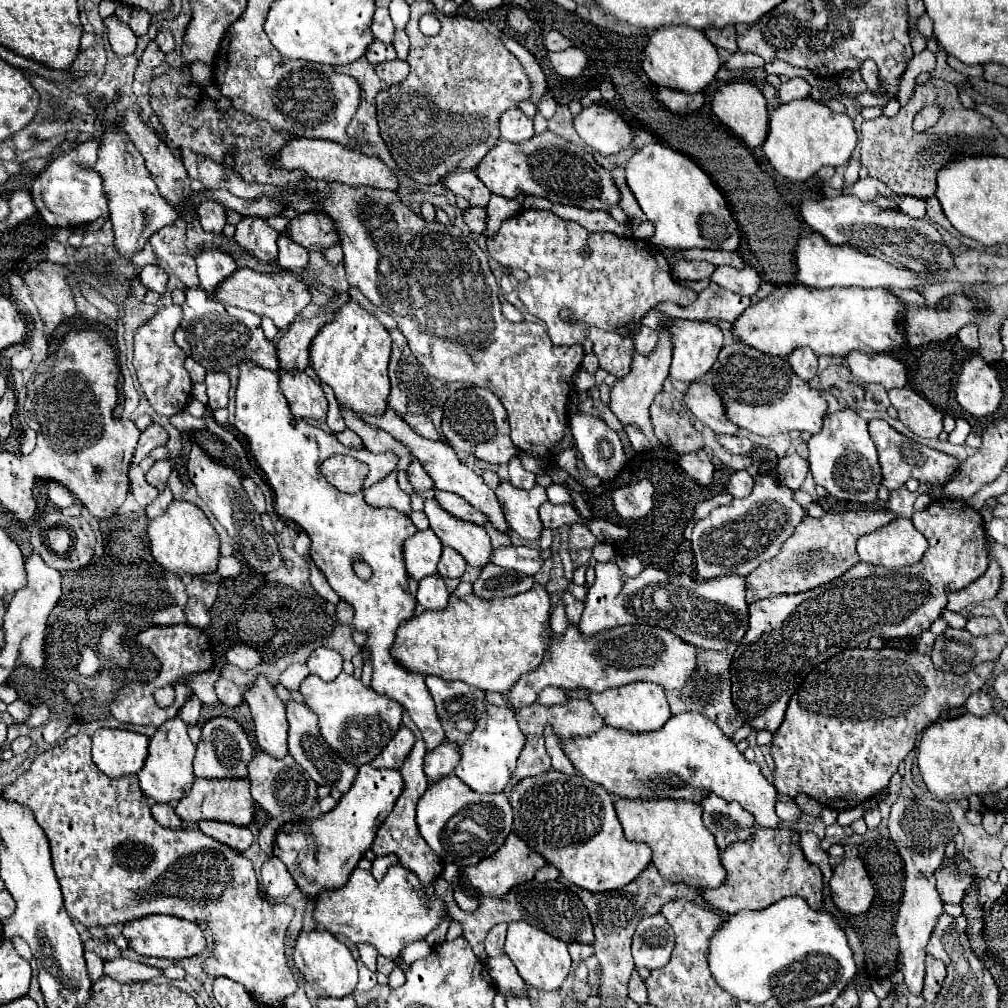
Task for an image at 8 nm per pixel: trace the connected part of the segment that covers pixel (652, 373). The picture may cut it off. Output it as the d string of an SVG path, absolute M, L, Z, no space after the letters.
M659 332L659 344L655 346L655 350L647 356L635 354L633 358L633 368L631 368L631 376L617 380L615 386L611 388L611 410L613 414L621 420L623 426L627 424L635 424L643 430L643 434L649 438L651 446L661 446L661 442L657 440L657 436L653 434L653 426L649 420L649 406L655 398L657 392L663 390L663 380L669 374L669 364L671 364L671 352L673 352L673 344L671 344L671 336L669 332Z

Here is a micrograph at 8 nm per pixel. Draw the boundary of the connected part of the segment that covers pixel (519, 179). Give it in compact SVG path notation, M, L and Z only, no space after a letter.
M553 132L535 134L533 138L513 144L499 140L477 164L477 178L493 192L505 198L539 196L555 204L571 204L587 210L611 210L619 204L619 190L611 174L595 164L593 156L581 146L559 138Z

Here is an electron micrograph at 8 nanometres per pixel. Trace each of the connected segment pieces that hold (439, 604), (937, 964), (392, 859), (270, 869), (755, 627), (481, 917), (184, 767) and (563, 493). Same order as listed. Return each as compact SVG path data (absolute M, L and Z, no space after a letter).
M433 574L433 576L425 576L419 582L419 590L415 598L425 610L441 610L447 606L449 592L445 588L443 578L439 574Z
M927 956L927 974L925 974L925 986L923 986L923 998L931 1004L937 998L937 992L943 986L943 980L947 976L945 964L933 956Z
M393 854L383 856L383 858L375 858L373 868L371 868L371 874L373 874L377 880L381 880L381 878L387 874L389 866L393 866L393 864L397 864L397 862L399 862L399 858L397 858L397 856L393 856Z
M271 856L261 866L261 886L263 886L263 892L273 900L283 898L297 888L287 866L281 860L277 860L277 856Z
M945 498L935 500L923 512L915 512L911 522L929 540L929 550L917 564L891 570L885 566L859 562L849 572L823 586L801 594L769 596L749 606L749 630L739 642L731 662L731 692L735 708L741 712L745 722L751 724L753 730L777 732L783 722L787 702L803 682L805 674L811 672L817 664L825 662L841 650L855 648L855 644L869 642L873 636L879 636L883 640L919 636L921 632L931 628L931 624L939 618L939 612L945 608L945 588L961 590L975 582L979 576L983 576L989 568L983 518L967 502Z
M443 878L435 880L435 892L443 898L445 910L449 912L449 916L457 922L461 922L463 926L463 938L471 944L473 952L477 958L481 958L481 962L487 960L485 948L483 948L483 940L487 936L487 932L501 922L515 922L515 920L523 920L535 928L541 928L545 932L549 932L551 936L563 940L563 942L585 942L585 944L593 944L595 936L593 936L593 926L587 914L587 908L581 904L579 896L569 890L565 884L561 884L559 880L553 882L537 882L537 880L529 880L525 884L517 884L513 886L505 896L501 898L493 898L493 896L483 896L479 900L479 908L475 912L465 912L457 906L455 898L451 896L451 884L445 882Z
M179 716L163 722L149 740L149 756L145 760L145 766L137 772L143 794L155 802L179 802L191 790L191 784L195 780L193 756L195 744L187 734L187 724Z
M552 483L546 488L546 494L550 502L554 504L569 503L572 504L572 498L569 492L562 486Z

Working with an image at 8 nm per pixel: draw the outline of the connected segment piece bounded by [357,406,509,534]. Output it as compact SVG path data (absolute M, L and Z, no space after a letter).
M387 406L387 410L381 414L381 416L369 416L369 414L357 414L365 424L373 426L373 428L379 428L379 430L385 430L387 434L391 434L395 440L399 440L401 444L405 444L411 454L423 464L425 472L431 476L431 480L435 482L435 488L437 490L447 490L447 492L453 492L453 494L459 494L461 498L465 498L469 504L473 504L477 510L485 512L489 516L489 522L499 530L499 532L509 532L509 526L505 524L505 518L501 516L501 506L497 504L497 498L495 498L495 492L483 482L483 478L479 474L475 474L473 470L469 470L465 464L459 462L455 450L447 444L447 442L433 442L433 440L427 440L419 434L415 434L409 424L393 410Z

